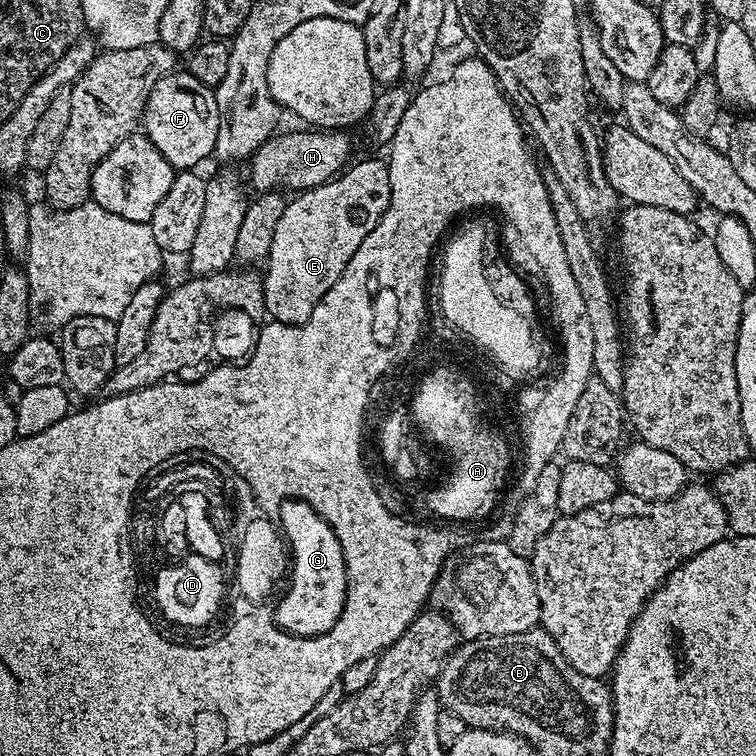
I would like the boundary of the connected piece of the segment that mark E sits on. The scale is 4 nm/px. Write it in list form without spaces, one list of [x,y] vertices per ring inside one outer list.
[[[353,163],[335,180],[301,191],[288,200],[282,218],[278,218],[278,230],[274,230],[274,242],[268,251],[266,267],[268,273],[263,273],[264,306],[267,315],[278,324],[301,324],[314,314],[314,306],[338,282],[342,270],[346,270],[346,262],[354,258],[354,250],[374,230],[374,226],[382,218],[382,214],[390,206],[390,174],[387,163],[356,164]]]

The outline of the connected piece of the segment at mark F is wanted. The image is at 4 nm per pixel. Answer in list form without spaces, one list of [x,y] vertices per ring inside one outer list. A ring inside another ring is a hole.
[[[186,70],[158,78],[144,107],[142,132],[176,170],[192,170],[216,151],[219,130],[218,102],[213,89],[206,87]]]

